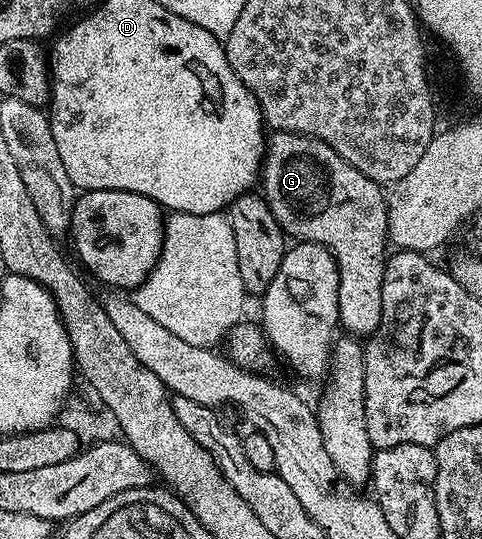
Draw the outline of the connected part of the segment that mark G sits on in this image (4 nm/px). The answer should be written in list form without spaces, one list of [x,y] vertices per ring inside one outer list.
[[[274,132],[268,138],[263,163],[263,196],[275,219],[293,239],[315,241],[331,250],[339,271],[339,325],[346,334],[368,339],[379,327],[383,315],[383,275],[387,264],[387,193],[378,182],[367,179],[363,171],[351,167],[339,151],[306,133]]]

